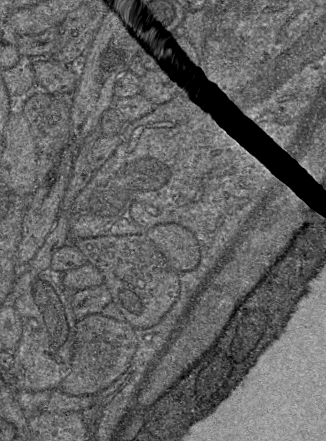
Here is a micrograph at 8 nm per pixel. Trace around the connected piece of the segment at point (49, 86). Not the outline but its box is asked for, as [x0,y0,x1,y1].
[34,57,79,96]

